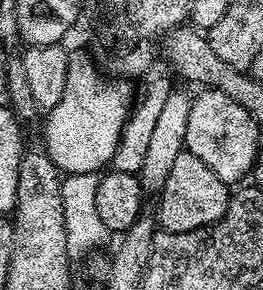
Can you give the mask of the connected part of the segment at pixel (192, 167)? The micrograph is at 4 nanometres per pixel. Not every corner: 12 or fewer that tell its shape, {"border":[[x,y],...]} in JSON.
{"border":[[177,153],[158,192],[158,226],[189,233],[227,208],[228,184]]}

